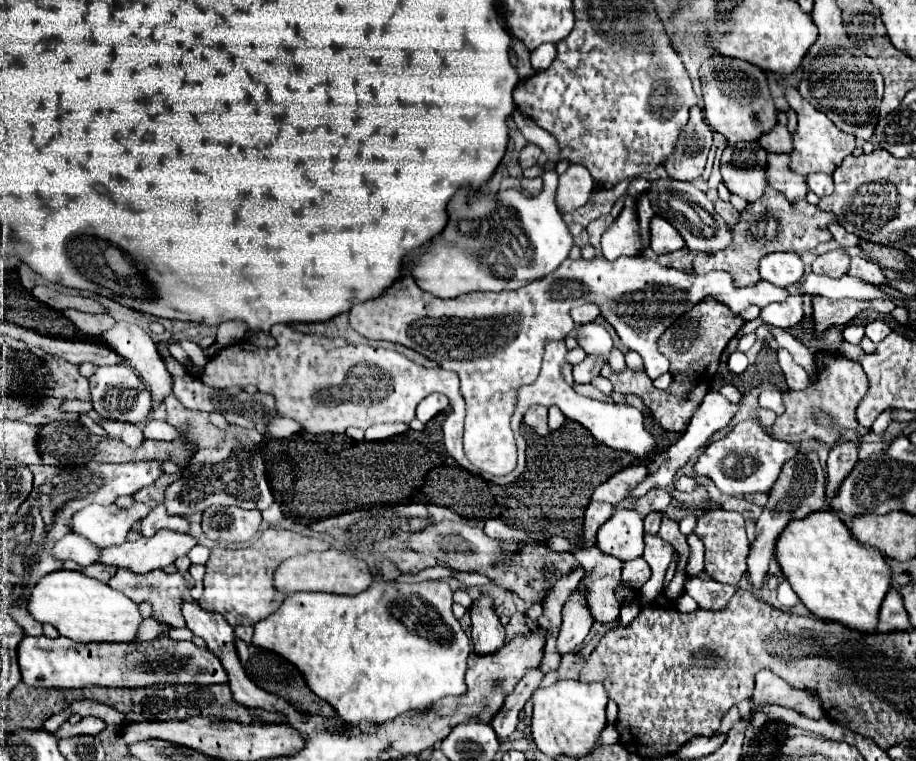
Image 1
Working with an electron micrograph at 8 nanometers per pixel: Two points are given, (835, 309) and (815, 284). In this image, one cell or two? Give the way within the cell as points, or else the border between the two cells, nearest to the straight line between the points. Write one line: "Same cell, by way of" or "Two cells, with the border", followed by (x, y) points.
Two cells, with the border (811, 295), (820, 295), (831, 299), (851, 298), (856, 300), (867, 300), (876, 299), (883, 296), (891, 297), (891, 299), (893, 299)

